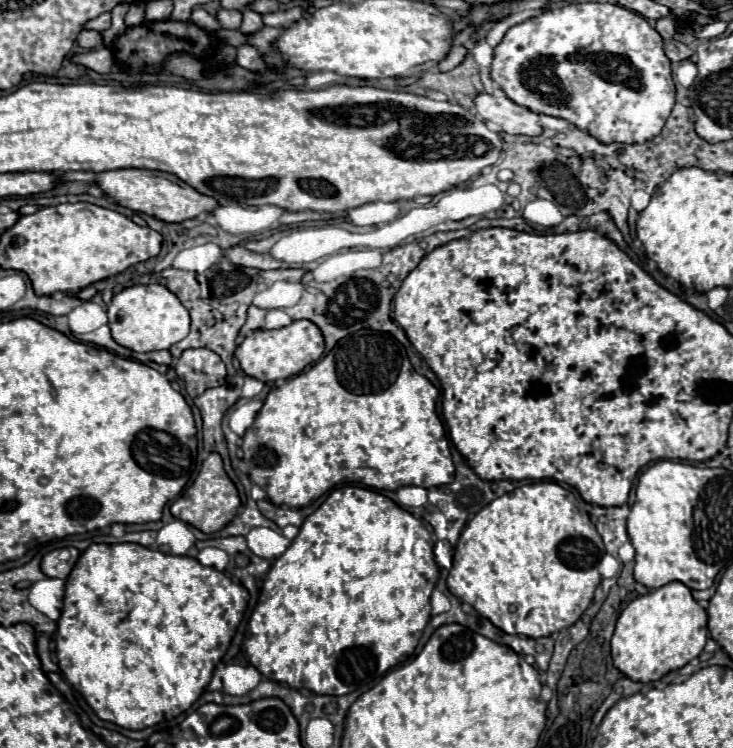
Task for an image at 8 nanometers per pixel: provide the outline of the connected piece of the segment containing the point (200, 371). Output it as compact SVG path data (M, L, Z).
M206 348L184 350L174 368L186 382L186 392L190 398L196 398L204 390L222 386L226 382L226 364L218 354Z

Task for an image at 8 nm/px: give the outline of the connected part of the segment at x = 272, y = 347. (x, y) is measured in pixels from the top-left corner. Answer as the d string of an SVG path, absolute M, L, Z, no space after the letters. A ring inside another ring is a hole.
M294 320L290 326L276 330L254 330L254 336L246 336L246 340L238 346L236 358L244 374L254 376L262 382L286 380L300 374L306 366L314 364L324 352L324 338L318 326L310 320Z

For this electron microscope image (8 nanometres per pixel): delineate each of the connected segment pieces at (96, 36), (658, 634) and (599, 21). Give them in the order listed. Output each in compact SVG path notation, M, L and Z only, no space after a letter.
M82 30L82 32L78 34L78 44L80 44L84 50L94 50L94 48L98 48L98 46L104 46L100 32L92 32L92 30Z
M682 582L634 598L618 616L612 636L614 666L636 682L654 682L696 658L708 640L708 616Z
M584 2L584 4L564 4L564 6L556 6L552 10L548 10L546 14L540 14L536 18L530 18L522 24L516 24L512 28L506 30L502 42L494 48L494 60L490 64L490 78L506 92L506 96L510 100L514 100L520 106L530 108L536 114L548 114L548 116L556 116L562 118L566 122L570 122L572 126L576 126L582 132L588 132L592 138L596 138L602 144L638 144L638 142L648 142L652 138L656 138L662 130L662 126L666 124L670 110L674 106L674 80L672 80L672 64L666 58L664 50L662 50L662 36L646 22L646 18L642 18L638 12L628 10L620 4L602 4L602 2Z

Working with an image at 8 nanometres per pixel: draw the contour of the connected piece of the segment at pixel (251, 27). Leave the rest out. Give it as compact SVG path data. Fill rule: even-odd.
M244 6L240 12L242 12L242 16L244 16L244 22L242 22L242 26L240 26L240 30L242 30L242 32L250 34L250 32L256 32L256 30L260 30L260 28L264 26L262 16L260 16L258 12L250 10L248 6Z

